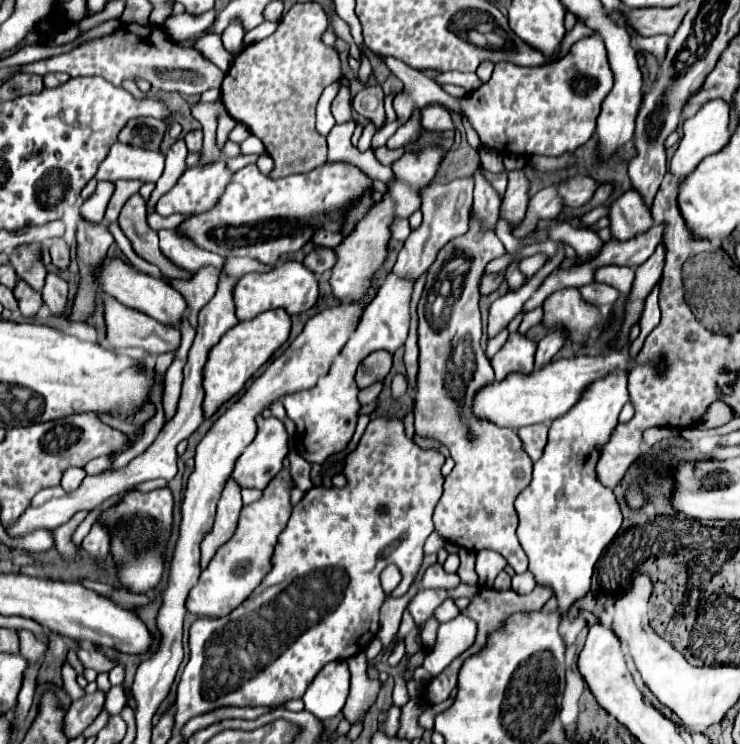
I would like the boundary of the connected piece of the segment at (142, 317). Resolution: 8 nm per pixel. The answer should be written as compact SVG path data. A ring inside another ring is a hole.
M112 296L104 298L104 320L106 320L106 340L112 348L140 348L150 354L162 354L162 352L178 350L180 346L178 328L164 326L162 322L148 318L148 314L140 314L140 310L132 310L116 302L116 298Z

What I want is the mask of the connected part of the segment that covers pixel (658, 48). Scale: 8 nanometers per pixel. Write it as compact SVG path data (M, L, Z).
M630 34L632 36L632 40L644 50L644 52L650 52L652 56L656 56L658 60L664 60L664 54L666 54L666 50L668 50L668 40L670 40L670 36L666 36L666 34L662 34L662 36L650 36L650 38L642 38L642 36L638 36L638 34Z

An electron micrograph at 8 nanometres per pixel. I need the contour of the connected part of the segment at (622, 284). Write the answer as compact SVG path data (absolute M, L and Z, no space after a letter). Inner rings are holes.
M600 266L594 270L594 282L610 284L624 296L630 292L634 282L634 272L624 266Z

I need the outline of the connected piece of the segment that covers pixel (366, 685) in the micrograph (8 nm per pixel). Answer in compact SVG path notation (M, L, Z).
M364 652L348 658L348 668L350 668L352 680L350 680L350 694L348 694L346 706L342 708L342 716L350 724L356 724L364 720L370 706L376 702L382 682L372 680L368 676L368 660Z

